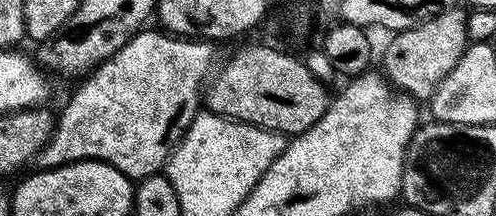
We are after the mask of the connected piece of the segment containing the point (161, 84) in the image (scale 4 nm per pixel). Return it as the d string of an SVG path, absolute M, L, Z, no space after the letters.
M161 29L149 30L136 32L123 49L114 53L112 59L100 64L82 82L86 83L70 97L69 104L62 109L61 115L59 111L53 136L37 154L35 163L38 168L62 167L84 159L94 159L119 169L119 173L134 181L166 170L166 163L172 157L174 148L184 138L202 106L203 88L214 74L213 62L216 61L217 55L213 52L212 42L178 37Z

